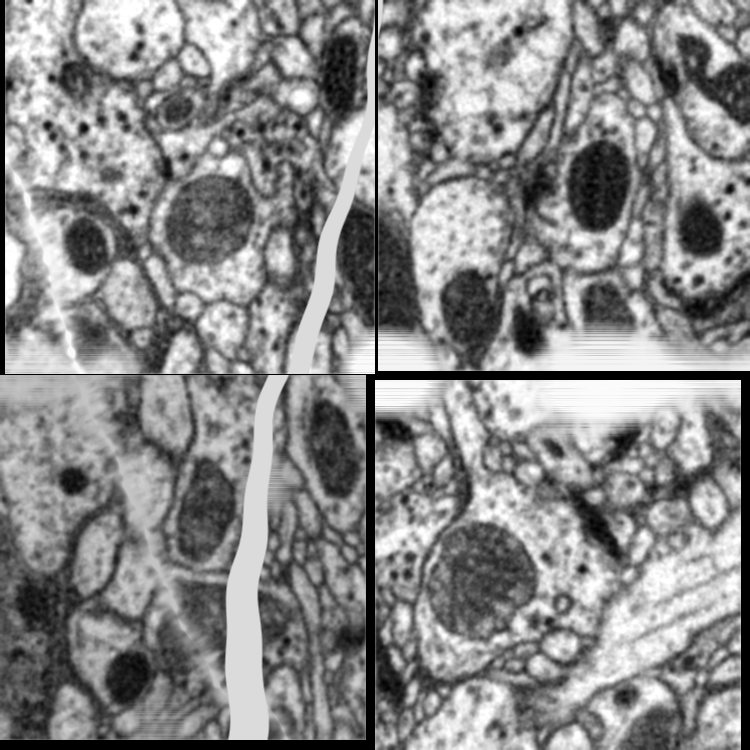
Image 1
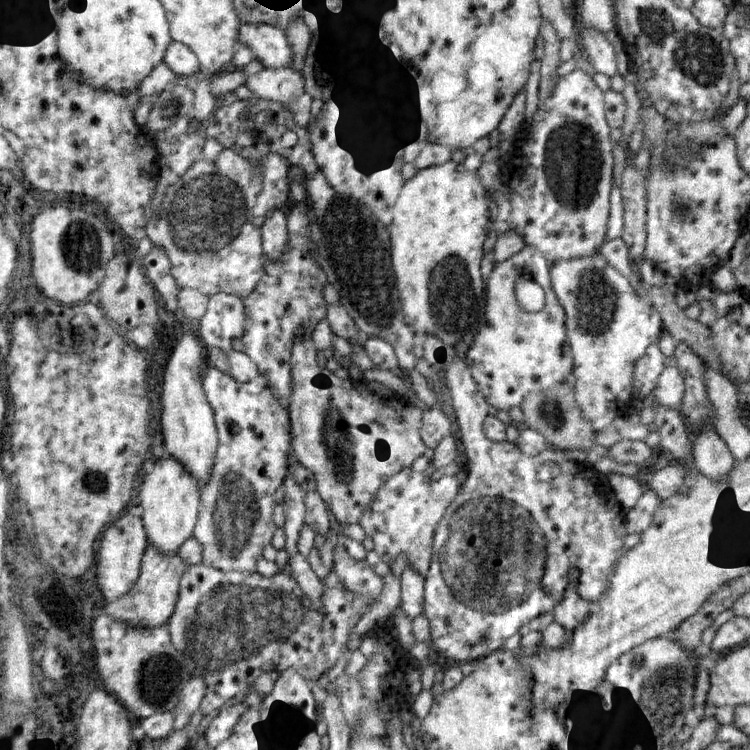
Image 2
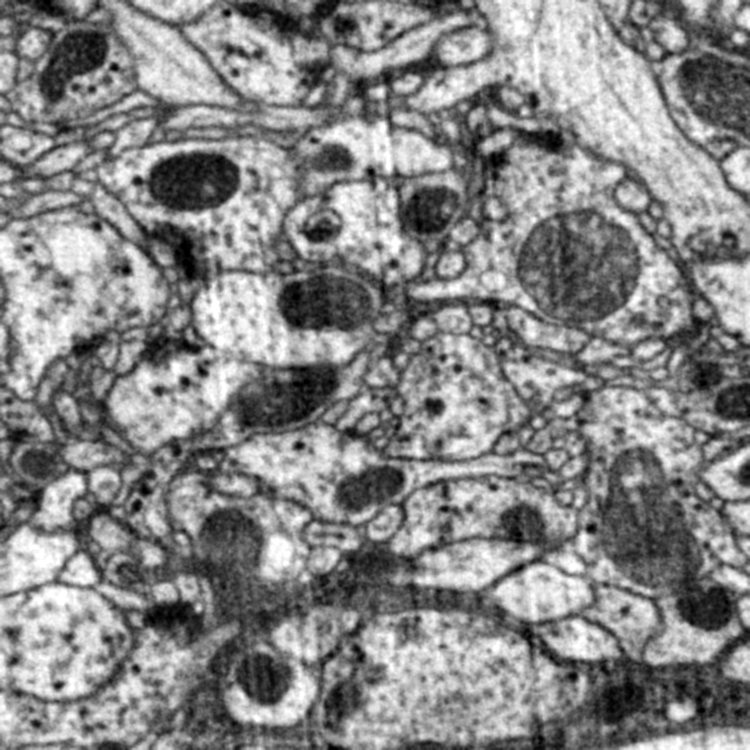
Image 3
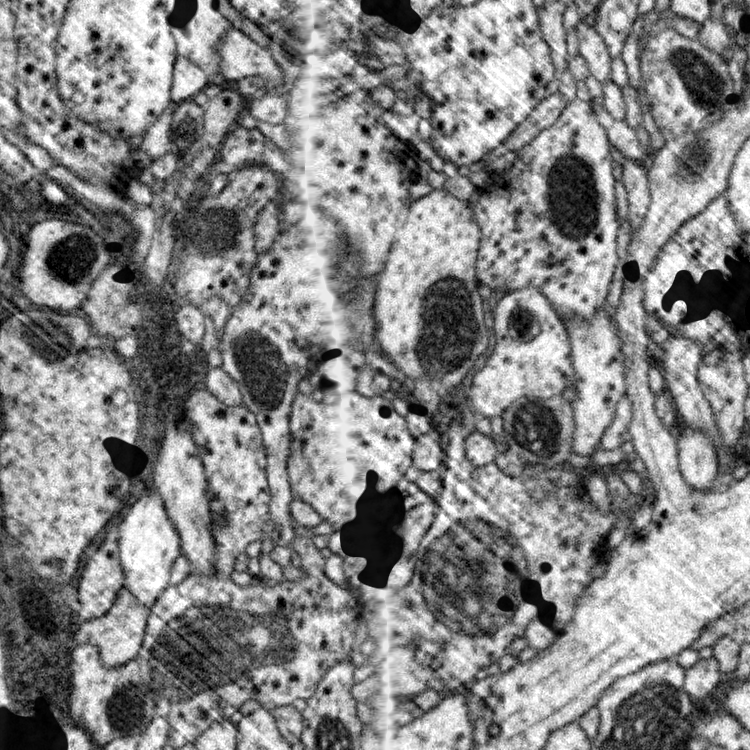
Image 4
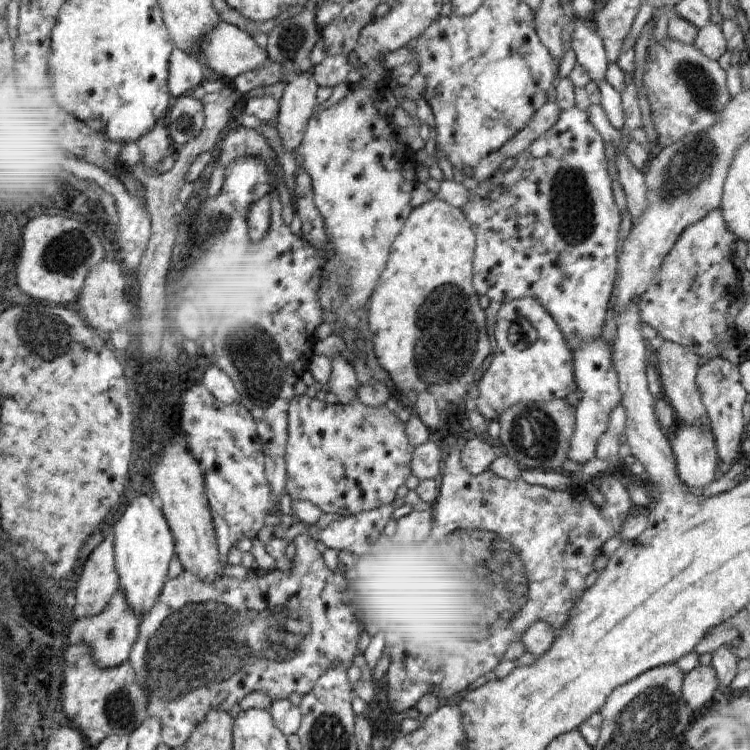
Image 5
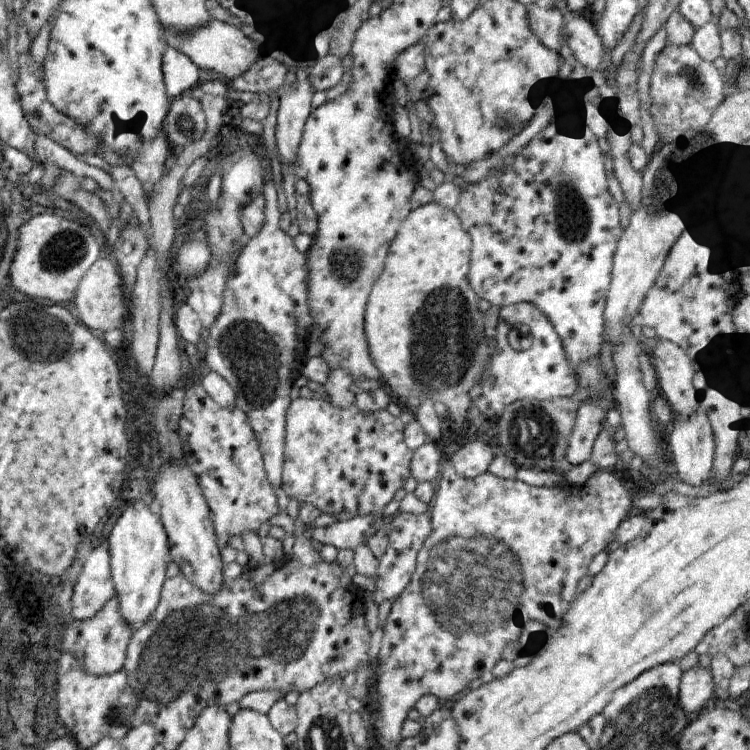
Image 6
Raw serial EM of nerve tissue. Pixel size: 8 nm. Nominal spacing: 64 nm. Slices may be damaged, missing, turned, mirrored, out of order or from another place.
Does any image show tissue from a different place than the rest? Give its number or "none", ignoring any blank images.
none

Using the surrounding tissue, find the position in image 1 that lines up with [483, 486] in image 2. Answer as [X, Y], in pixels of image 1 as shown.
[475, 514]

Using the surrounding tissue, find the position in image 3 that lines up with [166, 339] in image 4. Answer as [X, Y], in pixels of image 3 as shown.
[341, 585]

